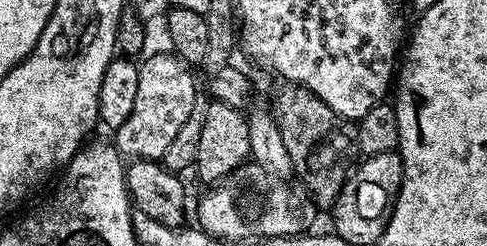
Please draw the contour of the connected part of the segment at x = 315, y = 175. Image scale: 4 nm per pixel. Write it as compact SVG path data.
M289 82L279 85L274 92L275 109L272 112L278 122L280 138L284 138L284 147L288 149L293 175L302 179L299 180L301 187L309 192L319 209L333 209L346 179L360 160L358 125L336 114L332 106L324 106L324 102L320 102L312 90Z

